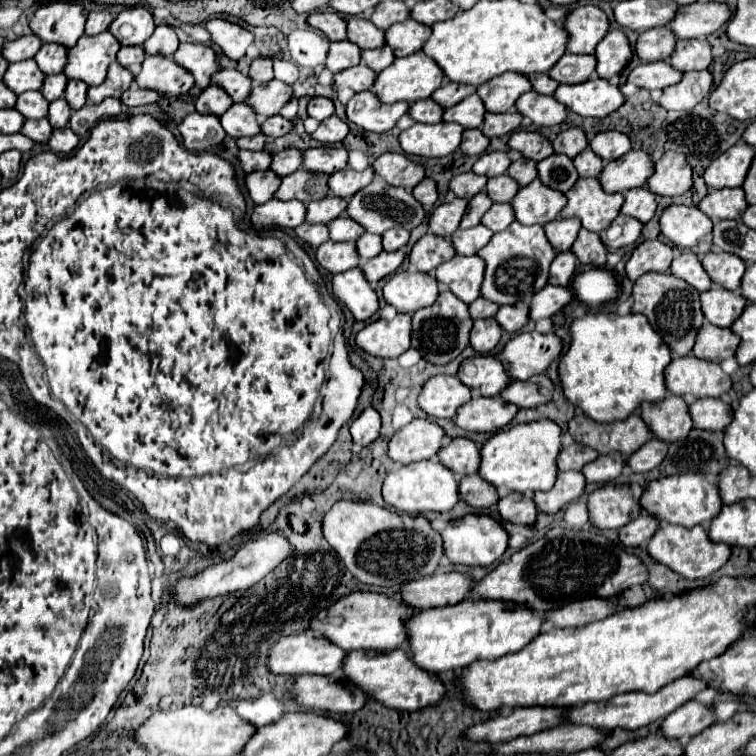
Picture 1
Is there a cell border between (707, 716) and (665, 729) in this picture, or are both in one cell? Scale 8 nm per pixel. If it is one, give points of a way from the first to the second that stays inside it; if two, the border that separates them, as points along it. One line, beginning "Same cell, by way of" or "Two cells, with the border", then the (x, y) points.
Same cell, by way of (704, 723)

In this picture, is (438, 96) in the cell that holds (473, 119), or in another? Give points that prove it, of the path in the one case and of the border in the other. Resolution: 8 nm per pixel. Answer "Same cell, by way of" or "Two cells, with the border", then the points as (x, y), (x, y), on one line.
Two cells, with the border (444, 110), (457, 105), (465, 97), (469, 97), (469, 95), (473, 95), (476, 92)

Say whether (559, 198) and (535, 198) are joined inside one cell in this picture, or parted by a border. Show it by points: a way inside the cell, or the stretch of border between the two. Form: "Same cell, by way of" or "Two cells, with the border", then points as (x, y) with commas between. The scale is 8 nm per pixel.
Same cell, by way of (538, 195)

